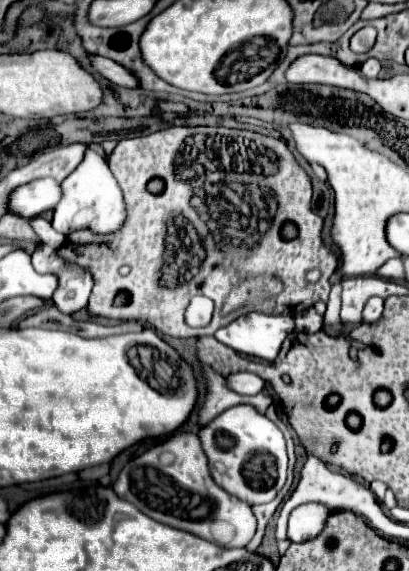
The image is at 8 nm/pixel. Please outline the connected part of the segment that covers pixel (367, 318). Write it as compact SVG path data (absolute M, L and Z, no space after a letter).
M371 297L363 309L363 321L365 323L373 323L381 317L383 313L383 299L381 297Z

